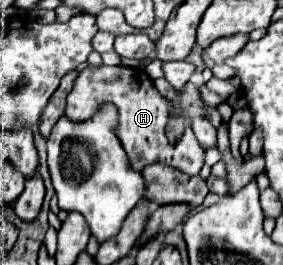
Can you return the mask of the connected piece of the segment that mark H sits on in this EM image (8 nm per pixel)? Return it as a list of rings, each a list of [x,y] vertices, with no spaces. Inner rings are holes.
[[[106,64],[86,66],[76,78],[72,92],[68,94],[66,116],[76,122],[86,120],[90,112],[102,102],[112,102],[118,106],[120,112],[118,136],[130,158],[132,168],[140,172],[148,164],[162,162],[188,176],[196,176],[200,172],[204,164],[204,148],[198,144],[192,128],[186,128],[176,144],[168,142],[166,124],[172,118],[173,105],[156,90],[154,82],[146,76],[144,70],[126,68],[126,66],[106,66]]]

